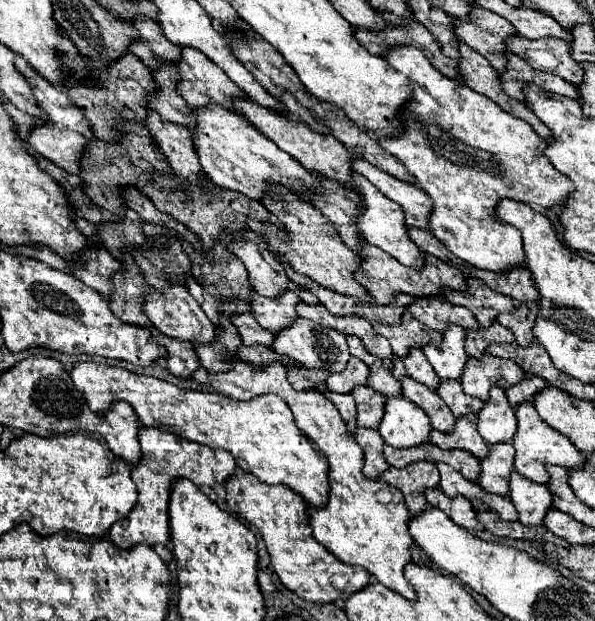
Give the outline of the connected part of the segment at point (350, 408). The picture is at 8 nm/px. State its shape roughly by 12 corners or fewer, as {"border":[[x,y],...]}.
{"border":[[317,389],[341,413],[347,429],[357,429],[357,409],[351,395]]}

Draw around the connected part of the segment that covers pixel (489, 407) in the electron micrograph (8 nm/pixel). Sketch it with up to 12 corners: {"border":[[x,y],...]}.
{"border":[[493,389],[479,413],[479,433],[511,443],[517,417],[505,391]]}

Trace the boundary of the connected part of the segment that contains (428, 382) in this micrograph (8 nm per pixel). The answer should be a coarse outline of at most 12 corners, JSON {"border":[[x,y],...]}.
{"border":[[421,349],[405,361],[393,357],[395,379],[411,377],[431,391],[439,389],[439,377]]}

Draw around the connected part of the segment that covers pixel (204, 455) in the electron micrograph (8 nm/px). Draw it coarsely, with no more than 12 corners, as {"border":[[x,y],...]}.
{"border":[[141,429],[131,469],[139,499],[109,539],[167,545],[177,479],[225,485],[229,451]]}

